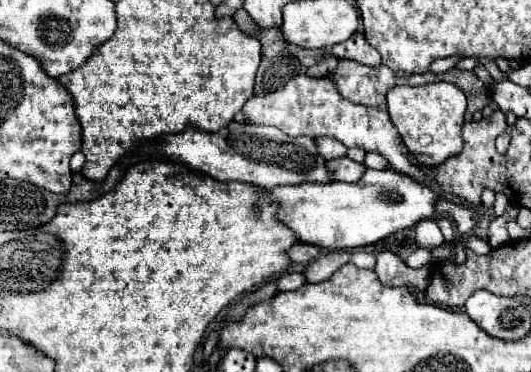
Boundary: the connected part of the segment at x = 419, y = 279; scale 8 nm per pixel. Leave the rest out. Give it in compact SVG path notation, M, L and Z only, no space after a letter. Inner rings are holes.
M384 250L376 254L374 272L384 286L414 286L418 290L426 290L433 268L433 263L418 269L408 268L402 258L398 258L394 252Z

